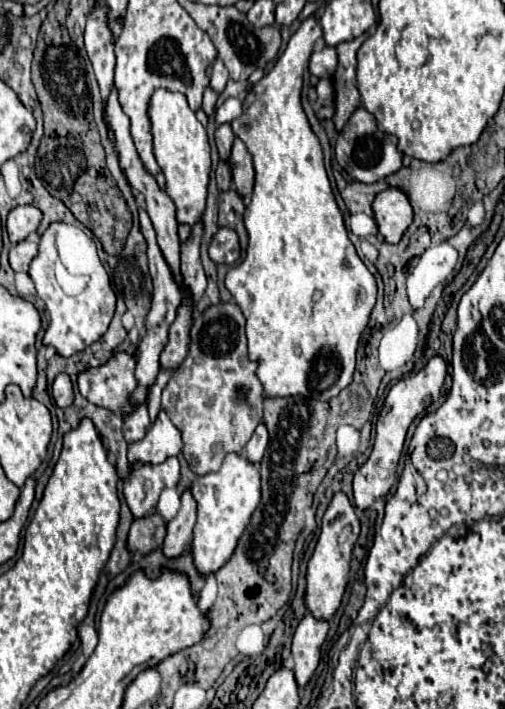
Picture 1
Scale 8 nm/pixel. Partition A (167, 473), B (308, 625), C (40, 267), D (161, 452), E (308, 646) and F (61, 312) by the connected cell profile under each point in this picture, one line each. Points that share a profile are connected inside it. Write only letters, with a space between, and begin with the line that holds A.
A
B E
C F
D

